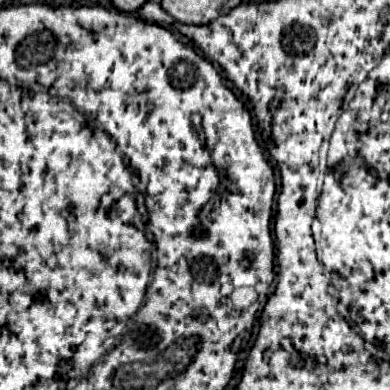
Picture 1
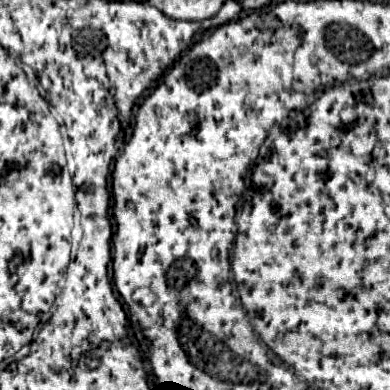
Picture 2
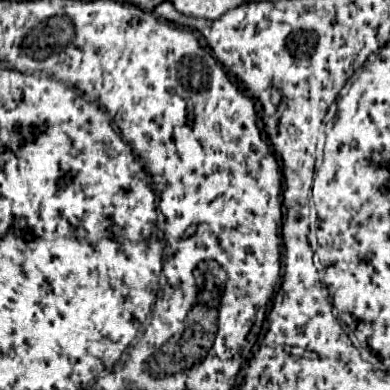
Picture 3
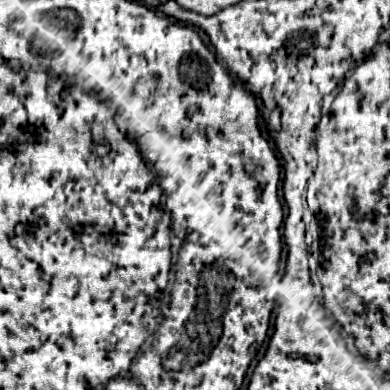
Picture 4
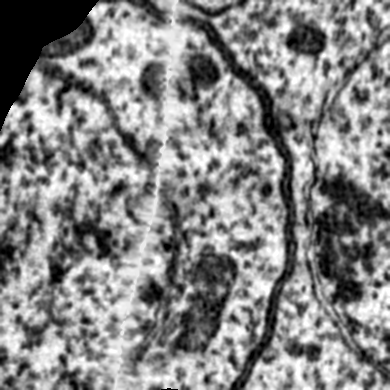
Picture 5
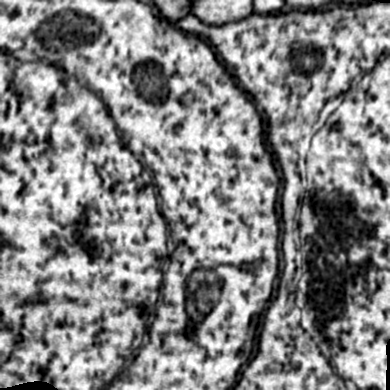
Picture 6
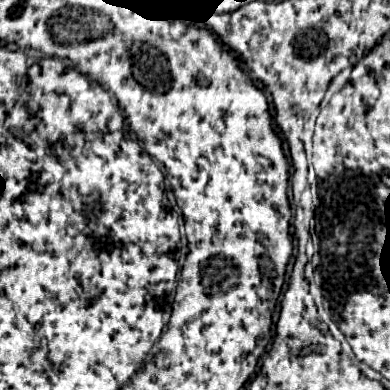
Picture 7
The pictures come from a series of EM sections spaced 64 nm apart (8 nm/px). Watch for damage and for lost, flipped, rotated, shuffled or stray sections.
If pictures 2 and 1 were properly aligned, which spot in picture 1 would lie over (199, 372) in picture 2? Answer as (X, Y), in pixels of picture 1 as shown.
(190, 372)

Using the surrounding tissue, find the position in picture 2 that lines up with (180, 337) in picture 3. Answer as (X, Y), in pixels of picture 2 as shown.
(209, 337)

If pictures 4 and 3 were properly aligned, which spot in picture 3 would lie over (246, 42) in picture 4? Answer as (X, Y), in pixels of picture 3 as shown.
(249, 45)

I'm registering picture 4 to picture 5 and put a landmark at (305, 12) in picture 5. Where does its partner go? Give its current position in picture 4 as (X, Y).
(302, 14)

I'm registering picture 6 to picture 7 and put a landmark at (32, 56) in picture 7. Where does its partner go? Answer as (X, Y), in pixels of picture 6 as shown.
(30, 58)

